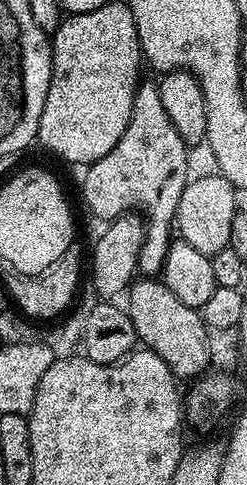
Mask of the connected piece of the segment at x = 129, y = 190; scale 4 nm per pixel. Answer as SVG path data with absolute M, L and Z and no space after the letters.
M141 83L136 90L134 110L126 134L118 138L118 146L93 164L87 165L84 176L84 204L103 222L117 216L139 214L146 221L144 241L138 268L152 278L163 269L166 252L174 239L174 221L182 190L188 185L187 154L189 145L178 138L174 122L162 106L162 94L155 83Z

